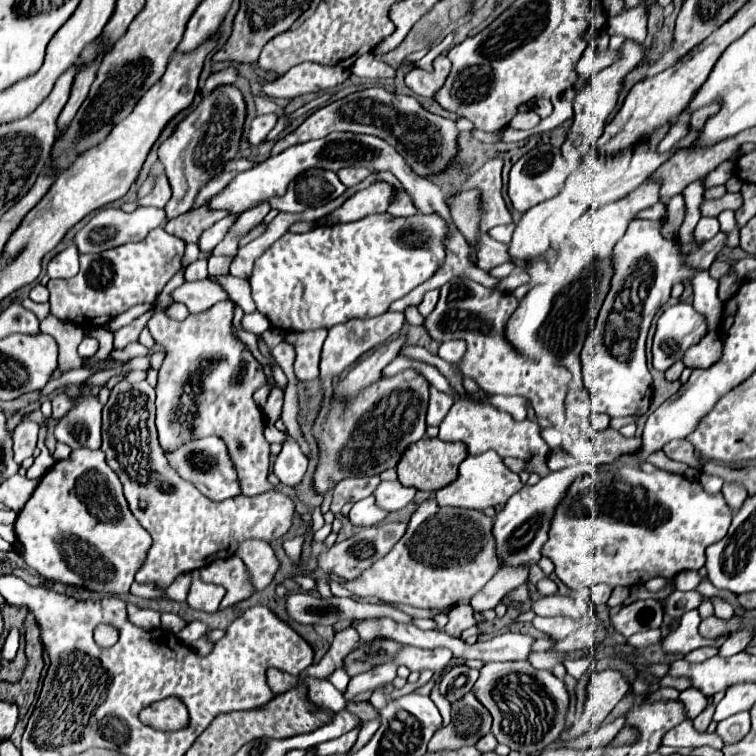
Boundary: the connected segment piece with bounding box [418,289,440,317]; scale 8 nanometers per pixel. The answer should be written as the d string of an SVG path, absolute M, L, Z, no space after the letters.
M428 291L426 295L424 295L424 299L422 299L422 303L418 305L418 311L426 317L434 307L436 307L436 301L438 301L438 297L440 297L440 291Z

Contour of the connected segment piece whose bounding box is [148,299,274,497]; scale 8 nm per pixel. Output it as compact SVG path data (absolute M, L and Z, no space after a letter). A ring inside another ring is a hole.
M226 299L206 311L188 315L188 319L182 323L170 321L164 313L158 313L148 321L154 341L166 349L166 359L158 371L156 385L156 427L160 445L166 451L176 451L192 439L204 439L210 435L220 437L228 447L228 455L238 473L242 493L252 497L274 489L274 485L268 481L270 443L264 439L266 417L254 401L254 393L266 383L266 377L262 365L256 361L248 345L232 333L234 307L236 305ZM204 359L210 361L210 365L208 369L202 369L202 393L196 395L198 411L188 421L182 415L180 405L182 387L196 373L196 369L200 369L200 361ZM240 443L244 445L244 451L240 451Z

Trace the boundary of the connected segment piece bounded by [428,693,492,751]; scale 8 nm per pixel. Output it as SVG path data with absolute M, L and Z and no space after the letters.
M468 693L460 701L452 703L452 721L434 735L434 739L428 743L428 751L476 745L484 735L490 733L490 727L490 711L474 697L474 693Z

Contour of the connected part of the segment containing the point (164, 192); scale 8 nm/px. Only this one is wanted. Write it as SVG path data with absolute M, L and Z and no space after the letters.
M152 171L150 175L156 175L156 181L154 181L154 187L152 187L152 193L144 199L138 201L138 205L154 205L154 207L164 207L170 199L170 183L166 179L166 175L162 171Z

